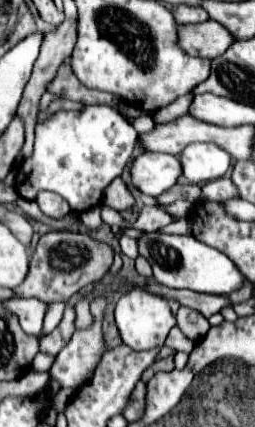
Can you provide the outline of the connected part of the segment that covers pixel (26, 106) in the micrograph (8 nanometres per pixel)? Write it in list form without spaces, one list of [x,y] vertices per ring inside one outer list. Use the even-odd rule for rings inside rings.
[[[64,21],[54,33],[48,33],[44,37],[40,55],[32,69],[32,77],[24,89],[18,107],[18,115],[26,123],[26,141],[34,141],[34,125],[40,109],[40,99],[46,93],[48,83],[56,77],[64,57],[72,53],[74,41],[76,41],[76,21]]]

